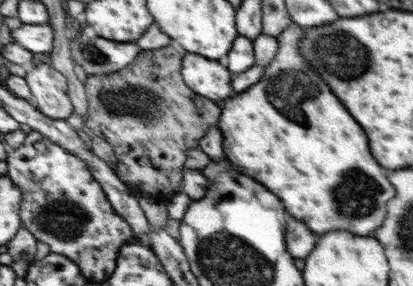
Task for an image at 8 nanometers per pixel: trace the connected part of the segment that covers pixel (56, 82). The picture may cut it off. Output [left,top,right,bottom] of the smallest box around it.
[26,62,73,120]

